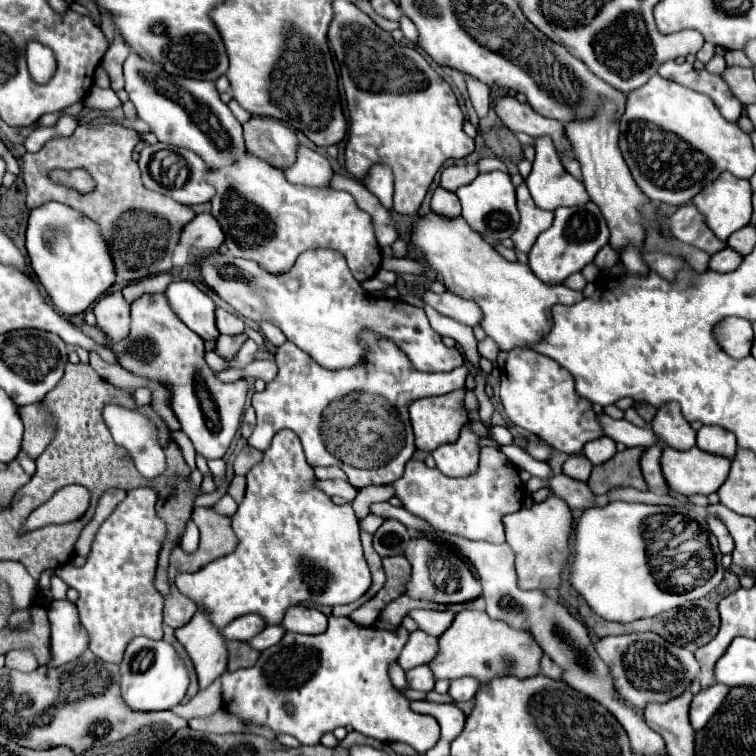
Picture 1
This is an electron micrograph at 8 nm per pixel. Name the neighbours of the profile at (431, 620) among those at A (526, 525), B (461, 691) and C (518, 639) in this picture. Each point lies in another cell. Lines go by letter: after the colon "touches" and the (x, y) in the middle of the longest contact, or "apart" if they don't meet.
A: apart
B: apart
C: touches (447, 628)

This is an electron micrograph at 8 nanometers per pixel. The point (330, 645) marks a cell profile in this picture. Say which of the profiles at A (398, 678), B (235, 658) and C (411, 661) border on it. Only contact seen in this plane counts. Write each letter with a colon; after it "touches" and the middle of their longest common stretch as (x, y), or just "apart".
A: touches (390, 677)
B: touches (245, 667)
C: touches (403, 647)

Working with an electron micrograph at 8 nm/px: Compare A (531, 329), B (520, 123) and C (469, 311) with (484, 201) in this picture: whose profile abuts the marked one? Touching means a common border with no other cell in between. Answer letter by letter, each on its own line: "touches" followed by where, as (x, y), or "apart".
A: touches (475, 231)
B: apart
C: apart

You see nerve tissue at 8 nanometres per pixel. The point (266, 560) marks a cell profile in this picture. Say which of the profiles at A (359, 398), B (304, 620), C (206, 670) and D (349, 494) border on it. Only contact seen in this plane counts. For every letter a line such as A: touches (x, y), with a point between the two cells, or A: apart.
A: touches (299, 440)
B: touches (286, 610)
C: touches (208, 619)
D: touches (324, 492)

